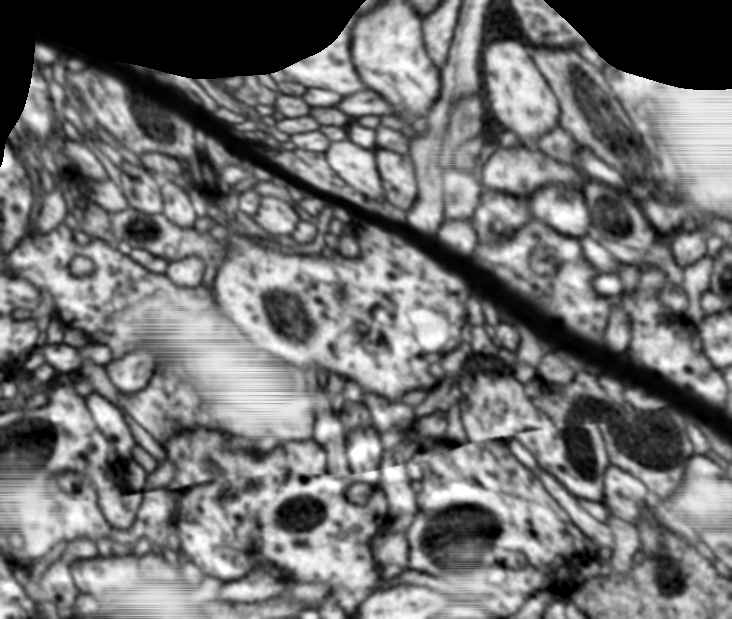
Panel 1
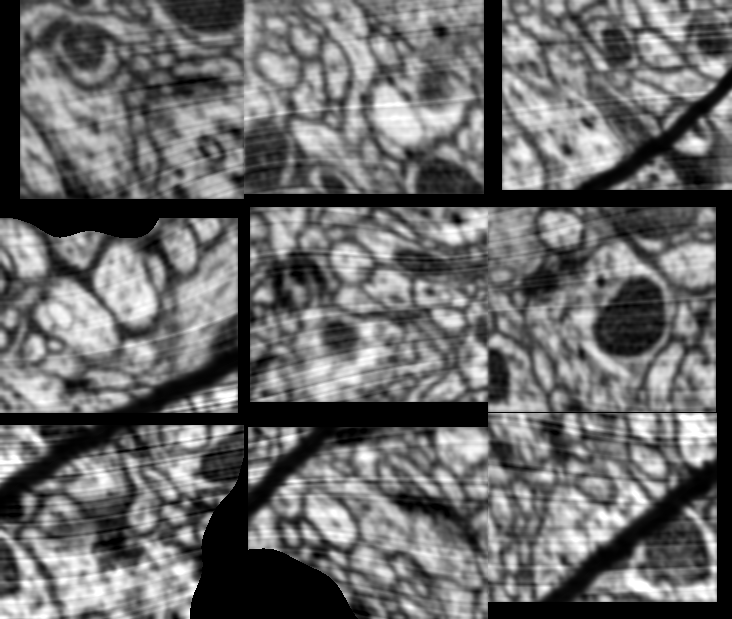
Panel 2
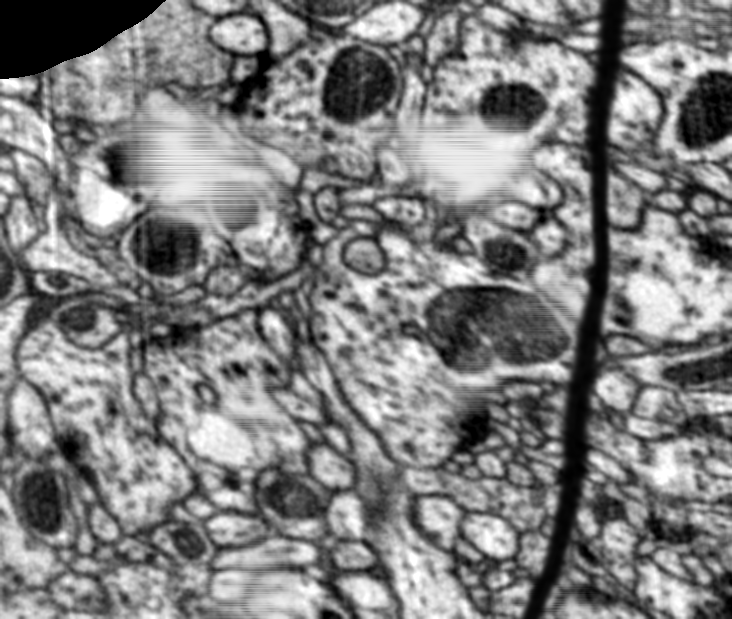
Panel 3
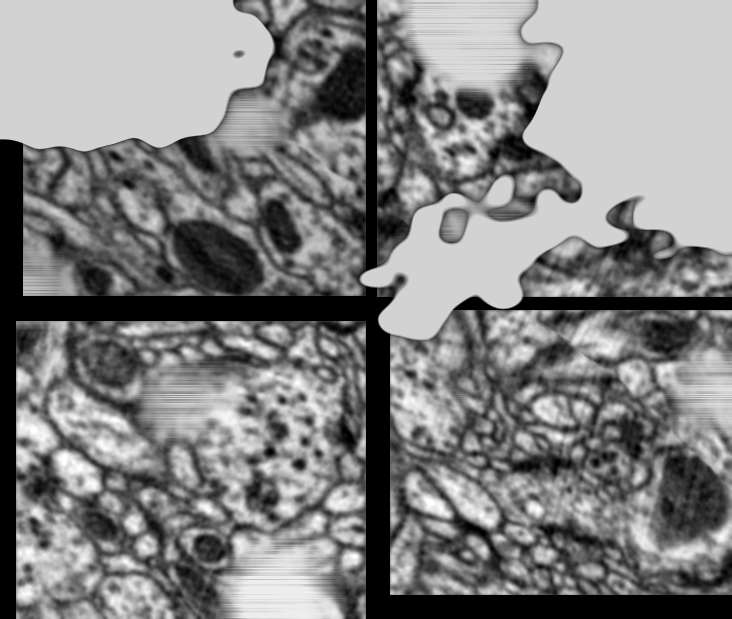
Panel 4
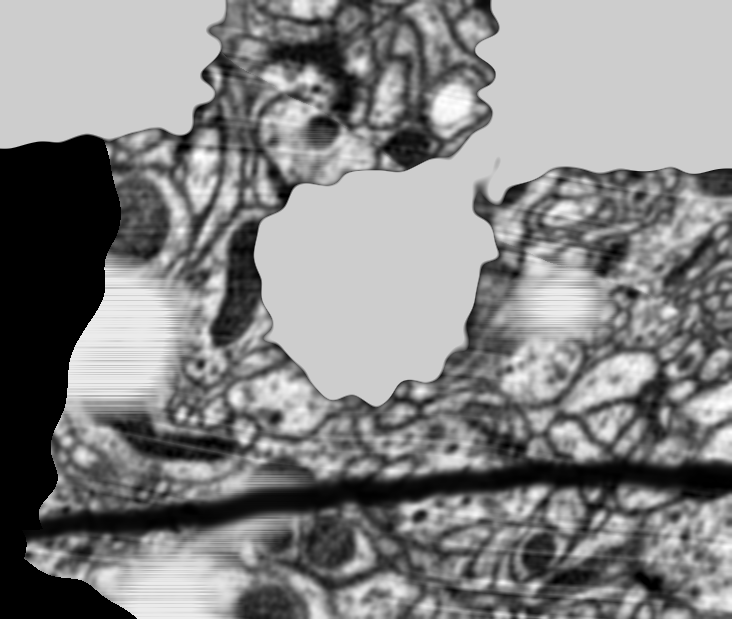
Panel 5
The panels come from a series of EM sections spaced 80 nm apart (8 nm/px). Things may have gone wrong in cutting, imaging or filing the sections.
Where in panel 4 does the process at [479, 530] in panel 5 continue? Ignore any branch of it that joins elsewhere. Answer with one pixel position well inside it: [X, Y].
[182, 467]

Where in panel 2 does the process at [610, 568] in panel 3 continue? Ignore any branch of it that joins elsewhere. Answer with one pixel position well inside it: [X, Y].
[344, 362]

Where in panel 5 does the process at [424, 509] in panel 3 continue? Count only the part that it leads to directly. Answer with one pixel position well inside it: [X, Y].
[605, 426]

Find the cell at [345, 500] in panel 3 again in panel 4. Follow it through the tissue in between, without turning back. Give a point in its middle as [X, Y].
[347, 529]

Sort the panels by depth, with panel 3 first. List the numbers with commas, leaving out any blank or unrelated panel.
3, 2, 1, 4, 5

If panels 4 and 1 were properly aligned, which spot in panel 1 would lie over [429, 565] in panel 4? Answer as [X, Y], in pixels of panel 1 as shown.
[418, 101]

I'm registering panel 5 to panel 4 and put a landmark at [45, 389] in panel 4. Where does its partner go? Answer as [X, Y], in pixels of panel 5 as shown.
[319, 612]

